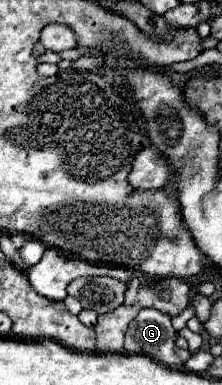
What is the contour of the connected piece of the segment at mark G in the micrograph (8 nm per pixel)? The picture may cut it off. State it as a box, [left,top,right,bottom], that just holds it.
[124,308,184,368]

